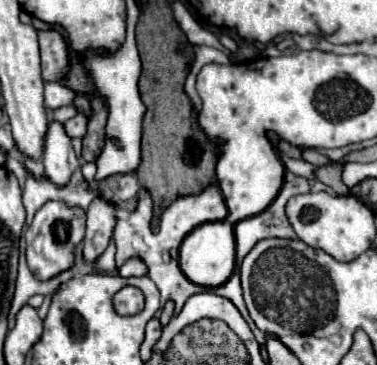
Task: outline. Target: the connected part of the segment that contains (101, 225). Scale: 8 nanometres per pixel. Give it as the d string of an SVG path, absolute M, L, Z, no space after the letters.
M96 198L88 208L88 226L84 238L84 260L94 262L108 246L116 224L116 208L104 198Z

